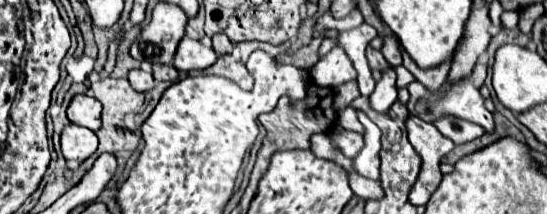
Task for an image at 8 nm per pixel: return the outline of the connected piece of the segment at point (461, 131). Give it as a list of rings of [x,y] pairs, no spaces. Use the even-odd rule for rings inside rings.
[[[436,118],[436,122],[432,122],[442,136],[450,138],[454,144],[464,144],[468,140],[474,140],[478,136],[482,136],[484,132],[480,130],[480,126],[476,126],[474,122],[464,122],[462,118]]]

